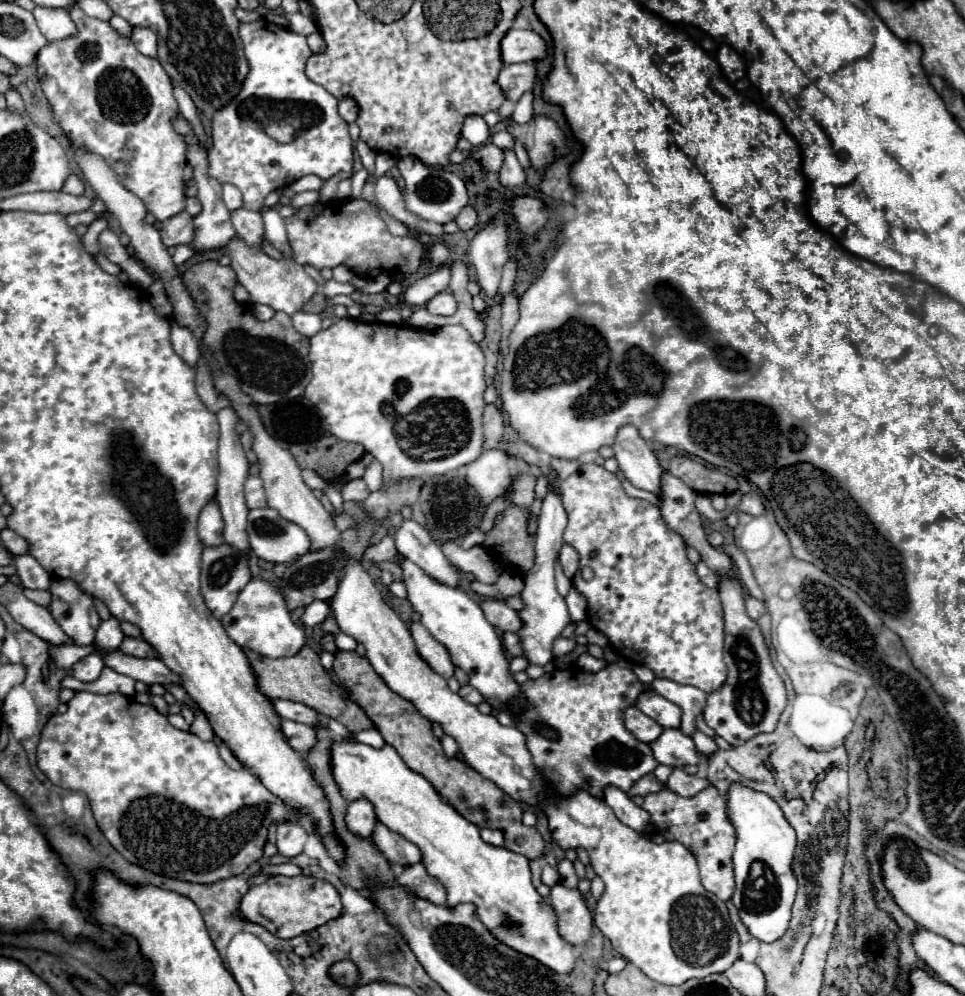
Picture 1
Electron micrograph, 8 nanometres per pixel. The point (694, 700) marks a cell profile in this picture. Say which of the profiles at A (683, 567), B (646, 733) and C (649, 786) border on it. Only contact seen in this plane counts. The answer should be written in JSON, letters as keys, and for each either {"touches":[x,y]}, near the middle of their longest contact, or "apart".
{"A":{"touches":[683,684]},"B":"apart","C":"apart"}

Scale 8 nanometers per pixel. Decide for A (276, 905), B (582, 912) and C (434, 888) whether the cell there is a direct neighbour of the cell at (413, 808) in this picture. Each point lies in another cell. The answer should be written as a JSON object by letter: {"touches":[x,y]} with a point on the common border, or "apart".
{"A":"apart","B":{"touches":[558,928]},"C":{"touches":[437,880]}}

